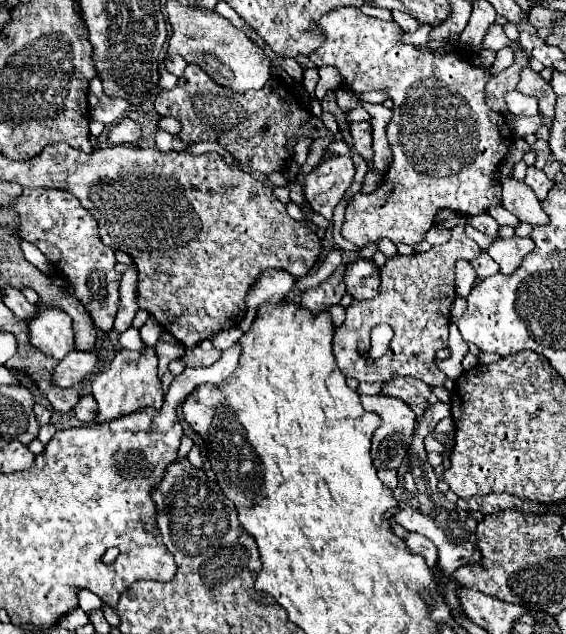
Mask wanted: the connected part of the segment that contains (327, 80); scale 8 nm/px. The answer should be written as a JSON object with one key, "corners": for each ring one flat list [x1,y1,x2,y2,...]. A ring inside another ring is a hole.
{"corners":[[322,68,322,78,316,84,316,94,324,96,328,90,336,90,338,84,338,72,334,68]]}

